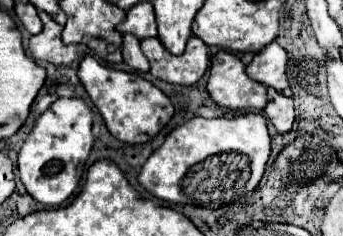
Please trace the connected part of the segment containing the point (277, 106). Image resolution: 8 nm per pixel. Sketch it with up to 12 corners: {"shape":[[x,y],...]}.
{"shape":[[269,87],[263,109],[279,133],[293,127],[293,99]]}

